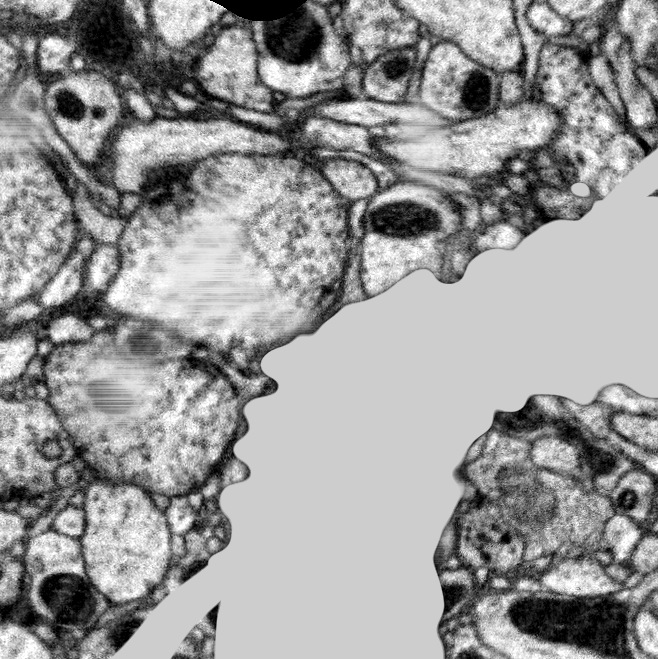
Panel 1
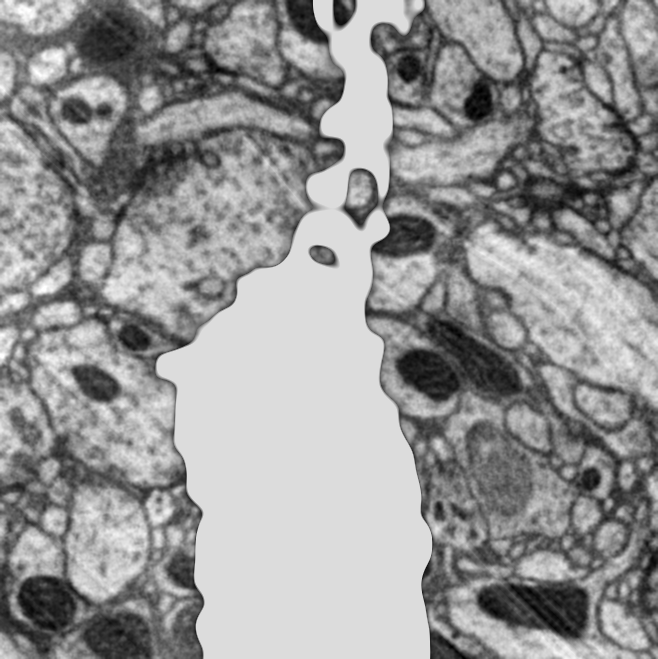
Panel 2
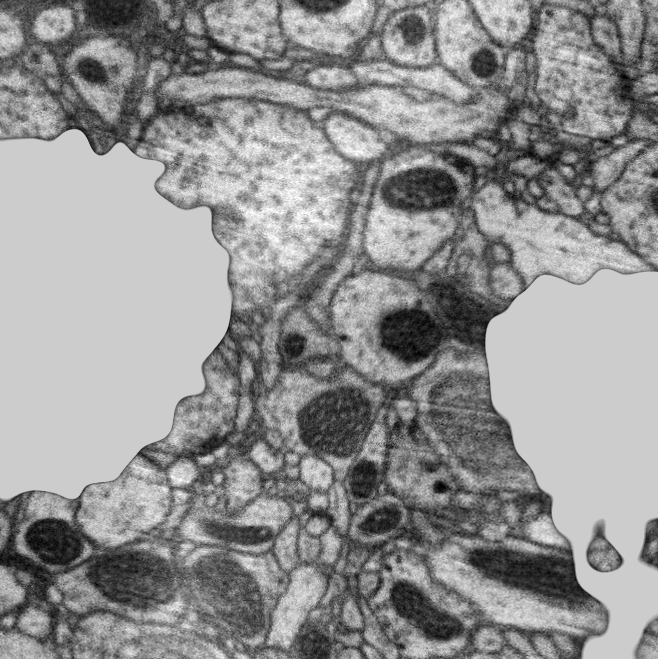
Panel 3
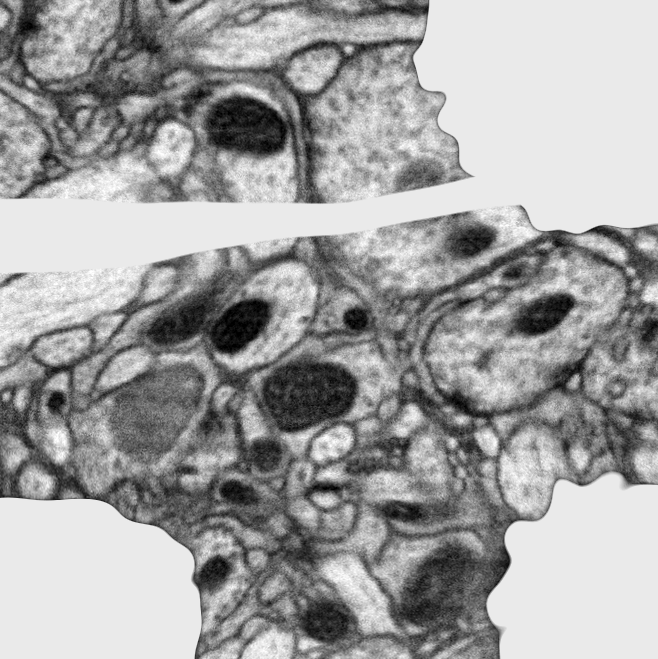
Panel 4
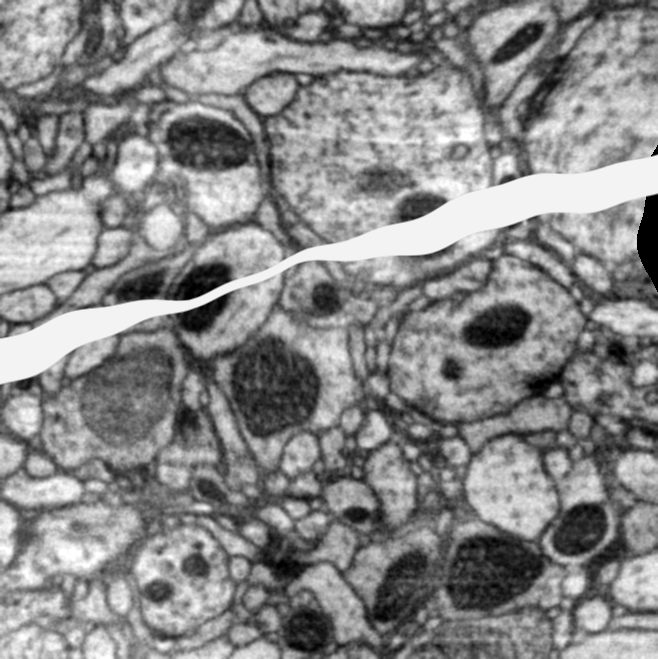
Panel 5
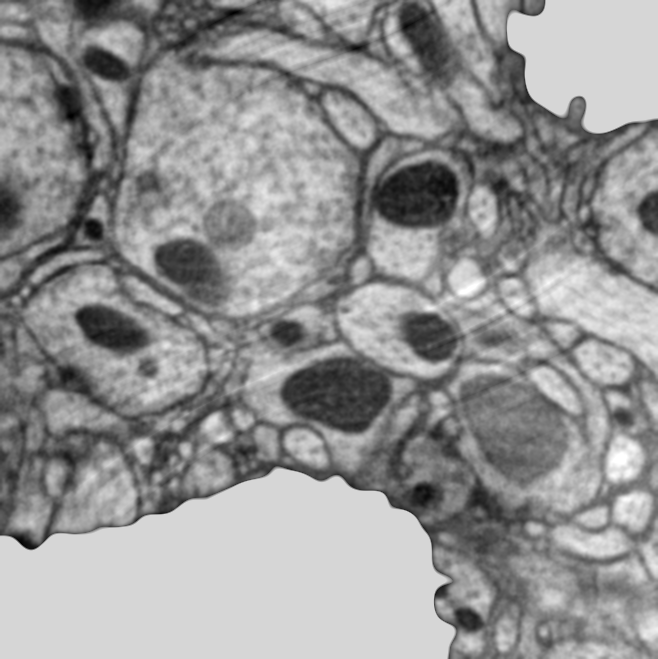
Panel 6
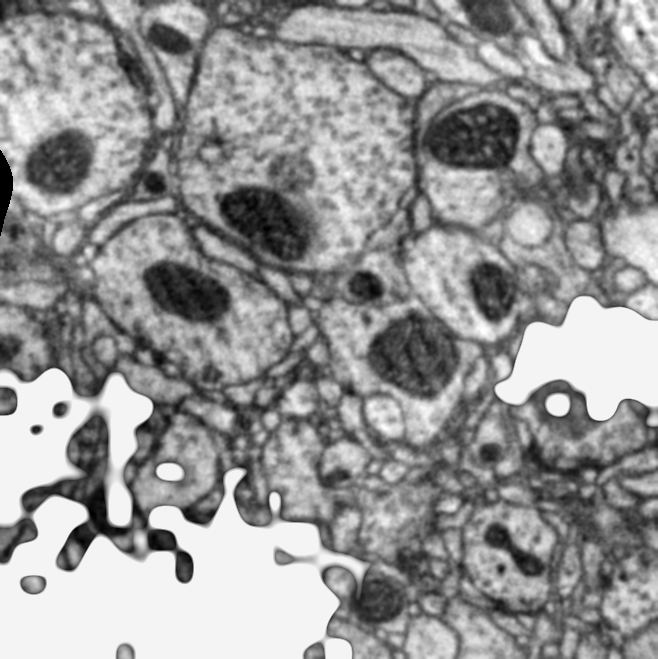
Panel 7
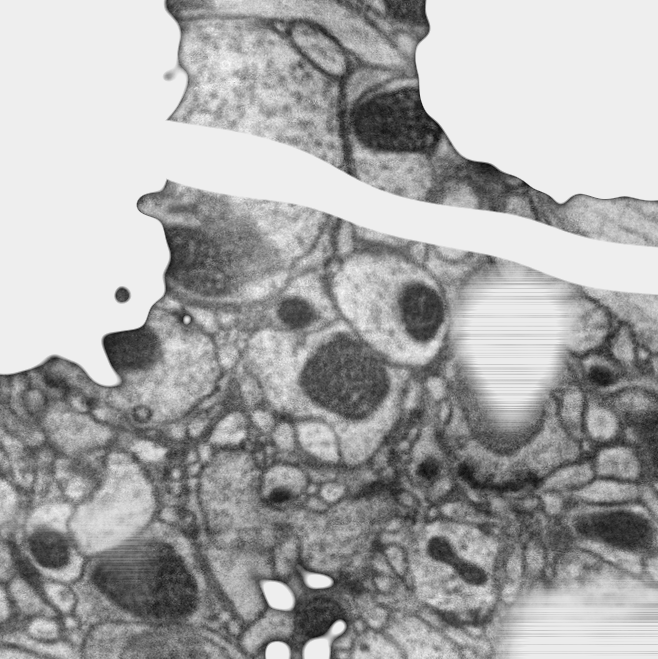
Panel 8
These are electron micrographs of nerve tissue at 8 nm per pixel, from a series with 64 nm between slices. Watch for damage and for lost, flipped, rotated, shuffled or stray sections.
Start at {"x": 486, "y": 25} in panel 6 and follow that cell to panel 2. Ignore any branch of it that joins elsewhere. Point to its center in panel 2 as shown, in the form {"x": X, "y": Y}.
{"x": 464, "y": 11}

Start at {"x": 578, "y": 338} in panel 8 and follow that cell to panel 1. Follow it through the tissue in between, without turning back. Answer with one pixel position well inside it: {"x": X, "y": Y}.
{"x": 655, "y": 434}

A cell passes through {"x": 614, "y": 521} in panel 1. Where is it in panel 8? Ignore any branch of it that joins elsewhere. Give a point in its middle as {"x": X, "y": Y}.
{"x": 602, "y": 425}

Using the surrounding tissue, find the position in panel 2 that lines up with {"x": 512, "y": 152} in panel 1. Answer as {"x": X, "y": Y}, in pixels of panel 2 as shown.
{"x": 505, "y": 152}

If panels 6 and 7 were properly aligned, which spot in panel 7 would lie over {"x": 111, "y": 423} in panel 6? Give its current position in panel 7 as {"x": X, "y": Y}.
{"x": 190, "y": 396}

